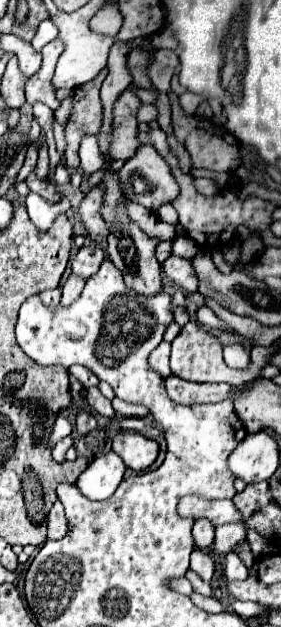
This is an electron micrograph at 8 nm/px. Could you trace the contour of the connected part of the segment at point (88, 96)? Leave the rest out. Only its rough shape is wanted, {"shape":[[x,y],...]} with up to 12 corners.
{"shape":[[104,71],[75,89],[64,159],[80,165],[78,147],[102,125]]}

